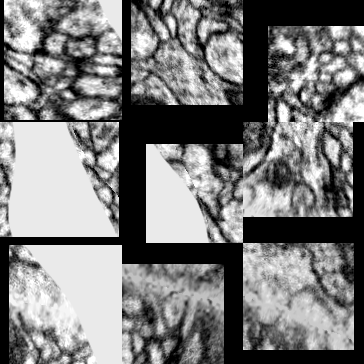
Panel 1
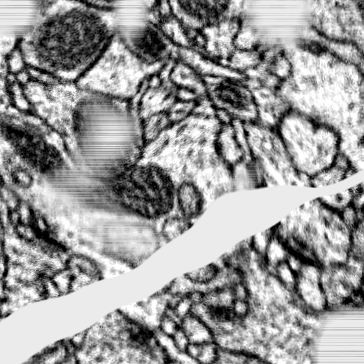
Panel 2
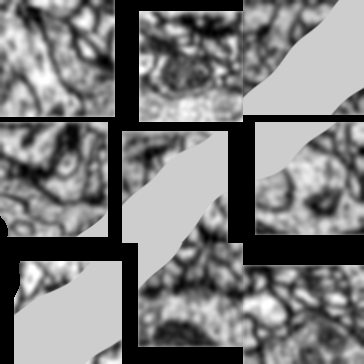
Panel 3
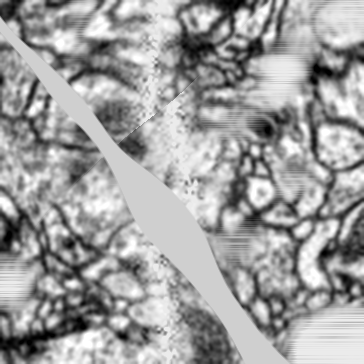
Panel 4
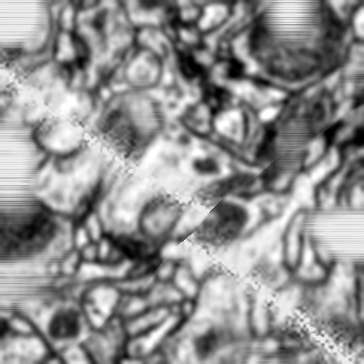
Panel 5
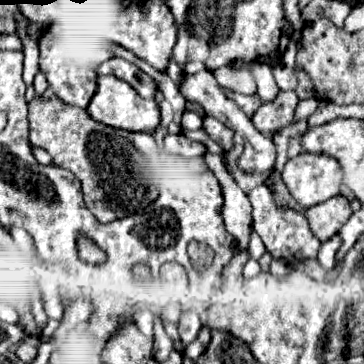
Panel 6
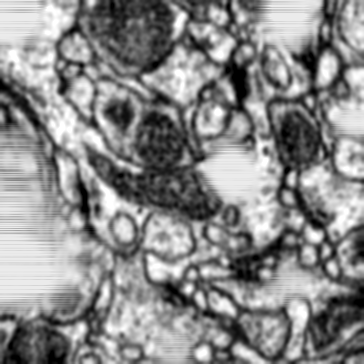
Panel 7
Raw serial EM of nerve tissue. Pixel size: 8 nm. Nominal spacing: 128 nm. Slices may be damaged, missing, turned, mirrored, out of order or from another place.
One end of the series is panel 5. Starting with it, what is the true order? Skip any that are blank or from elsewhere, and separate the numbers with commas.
5, 7, 2, 6, 1, 4, 3

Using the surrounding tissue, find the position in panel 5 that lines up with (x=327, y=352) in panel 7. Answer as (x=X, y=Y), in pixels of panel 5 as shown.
(x=51, y=334)

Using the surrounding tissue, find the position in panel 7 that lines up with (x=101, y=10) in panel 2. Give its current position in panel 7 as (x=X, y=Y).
(x=167, y=2)

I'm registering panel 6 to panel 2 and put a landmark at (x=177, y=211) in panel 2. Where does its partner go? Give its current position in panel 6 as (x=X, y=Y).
(x=178, y=254)

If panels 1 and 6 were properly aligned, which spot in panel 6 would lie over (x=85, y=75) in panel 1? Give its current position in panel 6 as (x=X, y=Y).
(x=207, y=110)

